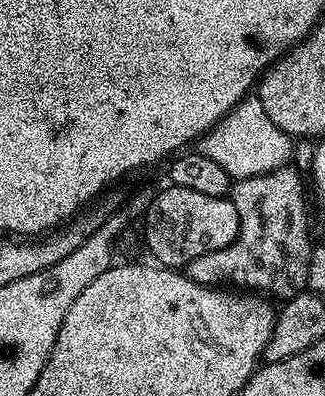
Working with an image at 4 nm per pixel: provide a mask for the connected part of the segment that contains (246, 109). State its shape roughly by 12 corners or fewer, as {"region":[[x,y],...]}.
{"region":[[249,94],[198,151],[237,181],[285,167],[293,137]]}

